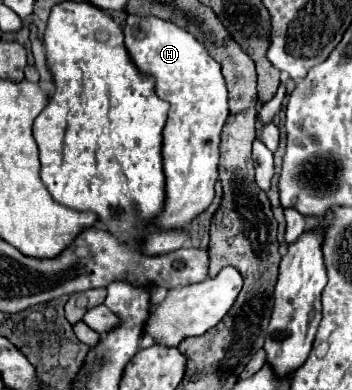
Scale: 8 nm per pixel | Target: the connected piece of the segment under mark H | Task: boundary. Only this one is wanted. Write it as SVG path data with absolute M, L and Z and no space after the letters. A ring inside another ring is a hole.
M128 16L124 36L134 64L156 78L156 94L170 102L162 146L168 194L166 206L154 224L158 228L184 228L210 206L218 180L218 144L228 118L228 92L220 64L208 56L190 32L154 16Z

